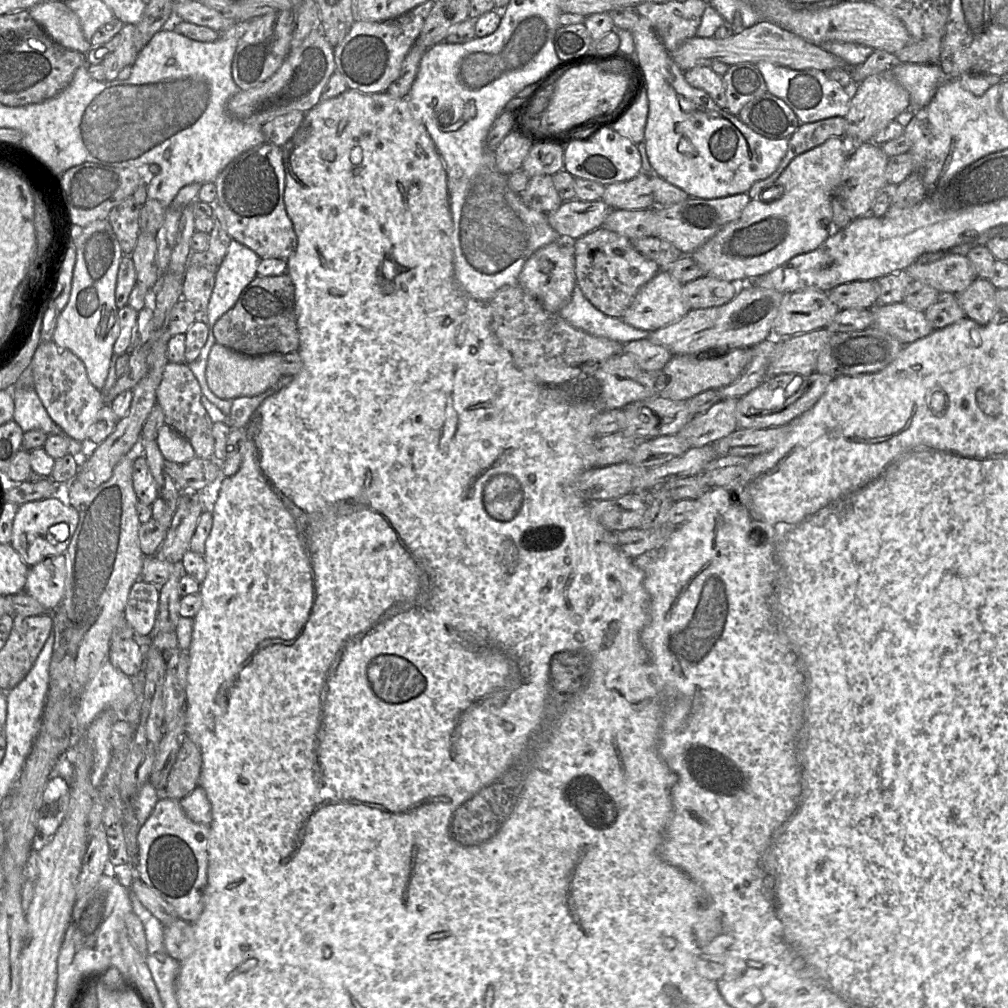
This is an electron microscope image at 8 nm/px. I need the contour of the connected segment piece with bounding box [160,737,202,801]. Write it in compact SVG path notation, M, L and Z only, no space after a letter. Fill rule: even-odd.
M185 737L160 795L181 801L200 783L202 755L199 747Z

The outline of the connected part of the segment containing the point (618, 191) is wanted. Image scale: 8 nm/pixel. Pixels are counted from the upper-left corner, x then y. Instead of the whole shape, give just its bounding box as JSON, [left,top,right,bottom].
[601,172,655,210]

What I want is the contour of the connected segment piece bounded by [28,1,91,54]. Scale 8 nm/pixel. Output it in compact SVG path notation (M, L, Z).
M41 2L29 8L28 12L59 45L84 54L90 49L90 41L84 37L79 18L65 2Z

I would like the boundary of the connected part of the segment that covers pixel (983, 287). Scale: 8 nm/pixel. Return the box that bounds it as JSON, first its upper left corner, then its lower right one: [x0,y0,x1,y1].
[957,278,998,325]

